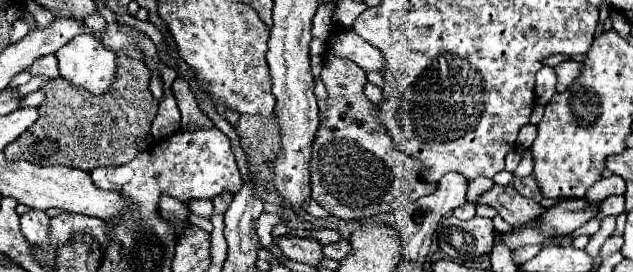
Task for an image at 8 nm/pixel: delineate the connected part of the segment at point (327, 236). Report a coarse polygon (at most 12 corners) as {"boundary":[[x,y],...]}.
{"boundary":[[329,228],[313,230],[313,238],[321,244],[331,244],[341,240],[337,230]]}

